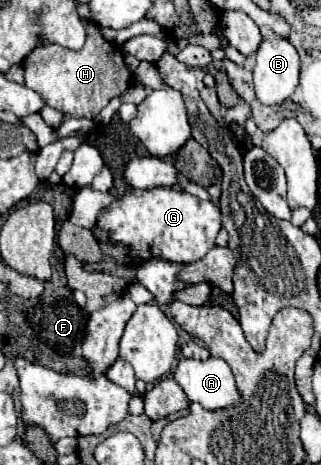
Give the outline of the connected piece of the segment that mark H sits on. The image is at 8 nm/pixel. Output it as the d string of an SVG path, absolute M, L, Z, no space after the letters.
M85 21L85 25L89 37L81 51L61 45L41 45L23 61L25 85L41 93L49 107L55 107L63 115L75 119L93 119L113 97L121 95L131 85L131 71L127 69L121 51L101 37L97 25L91 21Z

